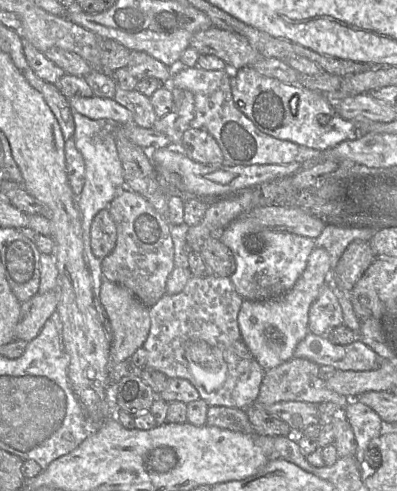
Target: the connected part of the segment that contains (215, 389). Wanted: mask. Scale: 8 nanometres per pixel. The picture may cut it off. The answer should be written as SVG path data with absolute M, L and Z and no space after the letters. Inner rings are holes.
M215 275L192 276L181 292L174 295L165 293L149 309L151 326L143 344L147 351L145 368L161 371L168 378L190 381L209 406L245 409L255 403L265 370L247 348L239 330L238 313L243 300L230 277Z

